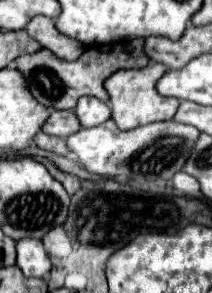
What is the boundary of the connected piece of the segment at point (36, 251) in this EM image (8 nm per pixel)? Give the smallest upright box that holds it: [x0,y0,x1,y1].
[16,239,50,277]

